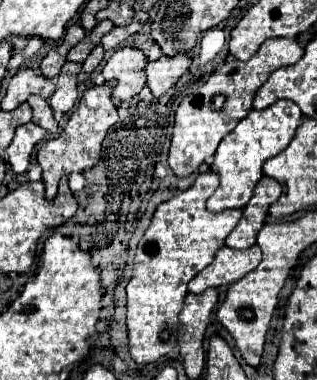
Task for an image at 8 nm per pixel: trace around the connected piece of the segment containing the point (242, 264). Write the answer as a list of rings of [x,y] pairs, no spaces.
[[[257,245],[243,251],[221,247],[213,263],[189,281],[189,293],[203,293],[209,287],[235,283],[237,279],[253,271],[259,265],[259,261],[261,261],[261,249]]]

